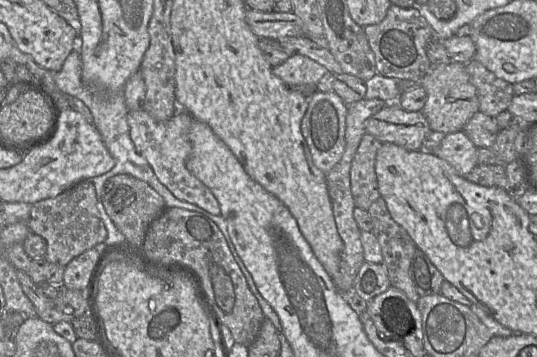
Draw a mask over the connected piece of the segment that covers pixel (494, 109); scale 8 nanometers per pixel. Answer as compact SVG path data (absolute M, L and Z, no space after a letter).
M476 60L466 64L470 82L476 88L479 99L479 111L496 118L500 113L508 111L514 97L513 84L504 81Z

